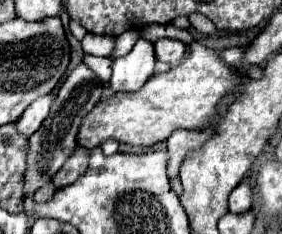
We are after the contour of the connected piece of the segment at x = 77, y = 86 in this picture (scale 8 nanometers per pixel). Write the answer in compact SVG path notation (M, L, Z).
M80 63L64 81L60 91L56 93L54 105L50 109L50 115L46 121L40 125L40 129L30 137L30 149L26 157L26 173L24 173L24 183L30 191L38 191L44 185L48 185L54 177L54 173L64 165L66 157L74 153L76 149L76 135L82 125L82 117L90 113L90 109L100 101L100 95L104 91L104 83L98 79L98 75Z

